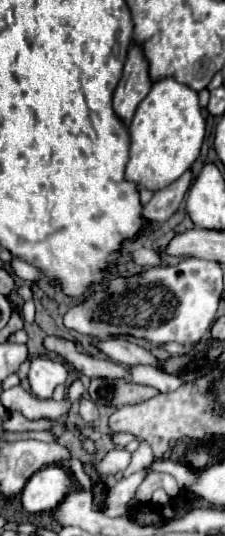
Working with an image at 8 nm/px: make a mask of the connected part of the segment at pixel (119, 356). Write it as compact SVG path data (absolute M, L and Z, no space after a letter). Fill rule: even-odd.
M123 338L101 340L101 342L97 342L97 346L99 346L101 352L105 352L115 362L123 362L123 364L129 364L129 366L147 364L147 366L153 366L157 370L163 370L161 360L157 356L153 356L151 350L147 350L143 346L137 346L133 342L127 342Z

